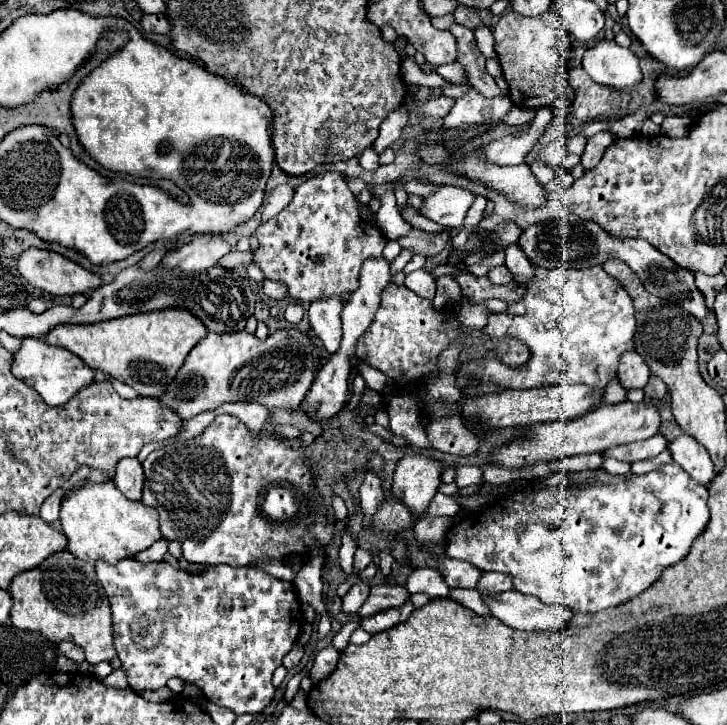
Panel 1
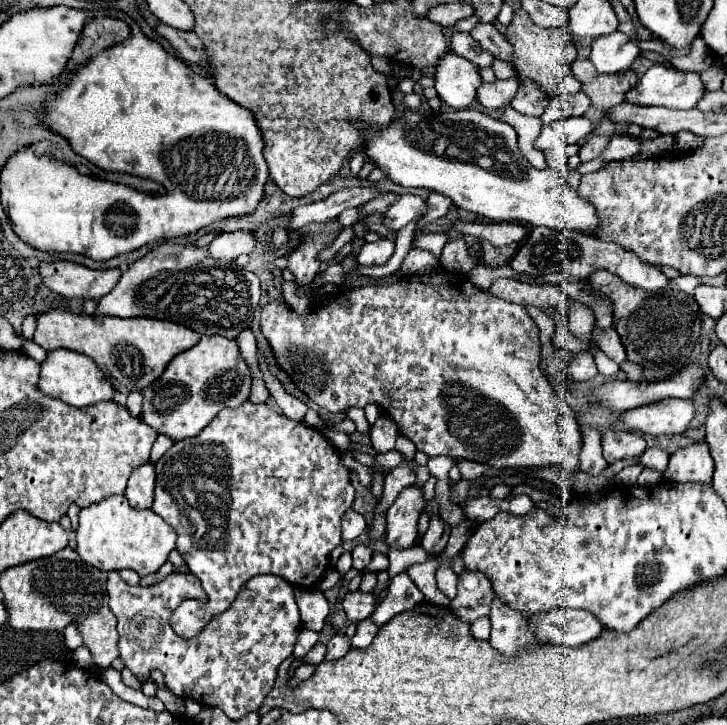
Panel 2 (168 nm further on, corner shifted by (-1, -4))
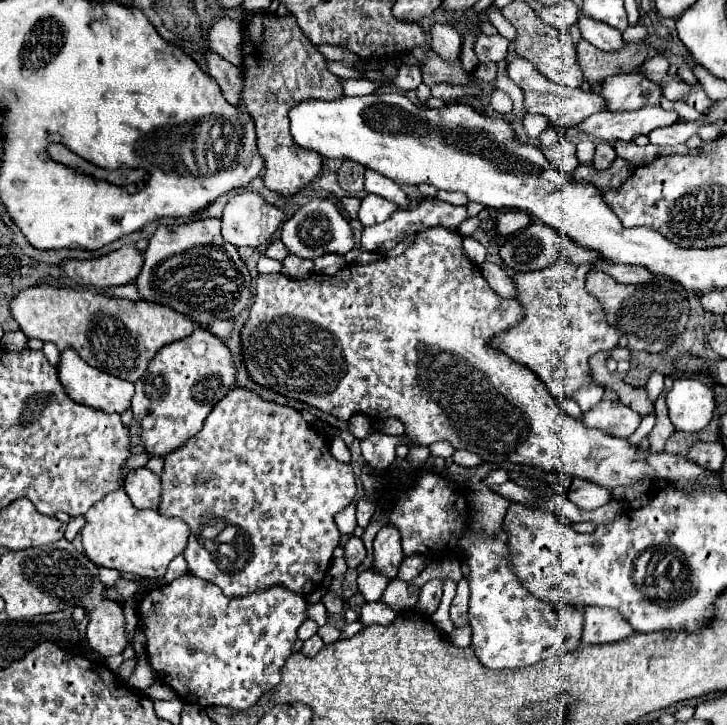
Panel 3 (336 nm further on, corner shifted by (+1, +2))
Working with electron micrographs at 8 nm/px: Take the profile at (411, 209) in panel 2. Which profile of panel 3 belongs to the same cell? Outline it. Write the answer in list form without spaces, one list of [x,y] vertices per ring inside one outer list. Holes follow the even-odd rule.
[[[367,194],[363,196],[361,200],[361,208],[359,208],[359,222],[367,228],[367,226],[373,226],[373,224],[379,224],[383,220],[387,220],[387,216],[395,210],[397,206],[391,202],[391,200],[385,200],[377,194]]]

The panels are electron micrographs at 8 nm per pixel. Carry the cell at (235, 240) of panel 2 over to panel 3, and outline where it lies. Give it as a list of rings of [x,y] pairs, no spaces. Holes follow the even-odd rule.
[[[249,190],[249,192],[233,194],[227,200],[225,210],[223,210],[223,230],[221,230],[221,234],[235,248],[241,248],[241,246],[257,248],[257,246],[265,246],[273,240],[273,234],[275,234],[275,230],[281,222],[283,222],[283,210],[275,208],[263,196]]]

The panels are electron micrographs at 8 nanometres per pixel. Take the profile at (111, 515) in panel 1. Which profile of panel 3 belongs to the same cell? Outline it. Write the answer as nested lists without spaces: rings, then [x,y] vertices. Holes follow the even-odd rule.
[[[117,488],[89,508],[81,530],[85,556],[97,566],[131,572],[143,578],[163,578],[169,562],[183,554],[189,536],[189,524],[181,518],[161,516],[157,510],[137,510],[127,492]]]

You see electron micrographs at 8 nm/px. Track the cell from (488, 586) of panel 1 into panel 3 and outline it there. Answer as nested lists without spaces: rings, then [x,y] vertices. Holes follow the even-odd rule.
[[[463,578],[457,584],[457,594],[451,602],[449,614],[451,614],[451,622],[455,624],[455,628],[467,626],[467,596],[469,596],[469,588],[467,588],[467,580]]]

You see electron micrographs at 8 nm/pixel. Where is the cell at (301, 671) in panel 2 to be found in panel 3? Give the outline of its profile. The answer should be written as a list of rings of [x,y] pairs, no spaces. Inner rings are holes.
[[[315,634],[315,636],[311,636],[311,638],[303,644],[303,650],[301,650],[301,652],[307,654],[307,656],[315,656],[321,648],[323,648],[323,640]]]

